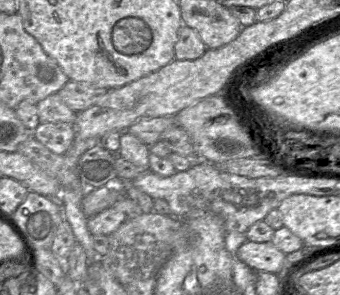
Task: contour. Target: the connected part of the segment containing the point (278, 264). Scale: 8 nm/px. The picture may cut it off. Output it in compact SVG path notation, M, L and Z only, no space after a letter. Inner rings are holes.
M246 241L237 252L237 257L253 271L269 273L280 272L285 255L271 242Z

